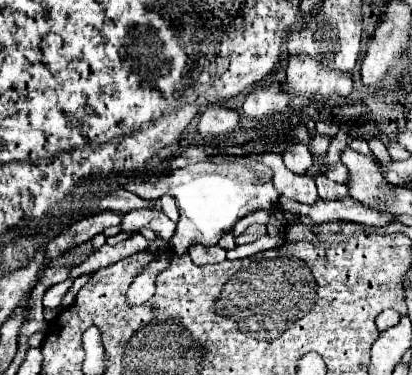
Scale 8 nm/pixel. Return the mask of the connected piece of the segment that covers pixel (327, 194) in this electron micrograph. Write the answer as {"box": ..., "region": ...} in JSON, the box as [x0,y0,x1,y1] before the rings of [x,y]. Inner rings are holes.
{"box":[315,174,349,200],"region":[[[319,174],[315,178],[315,182],[317,182],[317,188],[319,188],[321,200],[341,200],[341,198],[349,198],[349,188],[345,184],[331,182],[325,174]]]}

